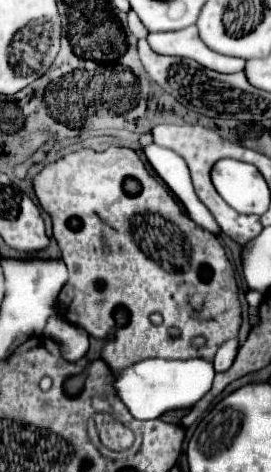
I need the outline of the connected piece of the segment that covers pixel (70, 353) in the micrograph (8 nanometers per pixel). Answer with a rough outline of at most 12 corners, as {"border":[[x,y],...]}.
{"border":[[49,318],[43,333],[59,342],[61,356],[77,362],[89,350],[79,326]]}

